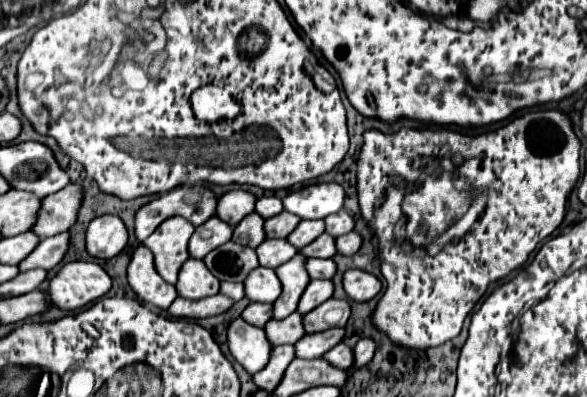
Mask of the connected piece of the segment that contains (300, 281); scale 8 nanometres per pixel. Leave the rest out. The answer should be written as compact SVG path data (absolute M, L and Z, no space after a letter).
M296 255L290 261L286 261L284 265L280 265L276 269L276 275L282 281L282 295L278 297L278 301L274 301L274 317L276 319L284 319L290 313L296 311L300 295L304 293L306 285L310 283L308 271L304 269L304 261L308 257L304 255Z

